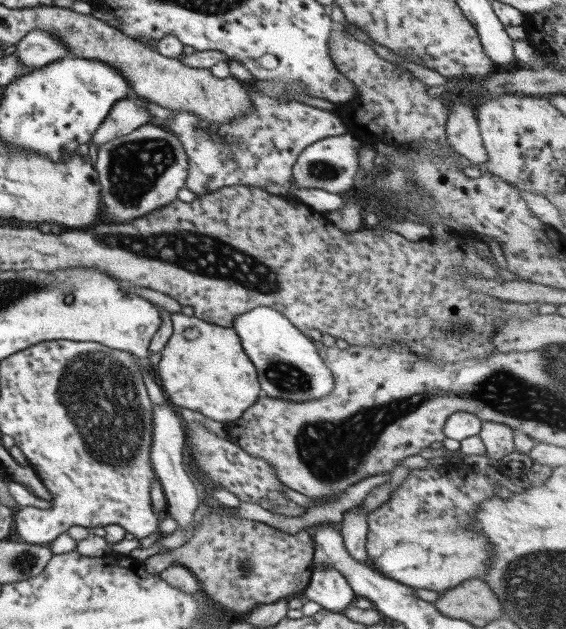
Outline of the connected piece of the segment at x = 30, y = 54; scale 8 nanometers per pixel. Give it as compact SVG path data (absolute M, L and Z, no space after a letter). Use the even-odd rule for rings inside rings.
M36 29L30 31L17 42L16 52L20 64L32 70L70 57L71 52L65 42L50 31Z

